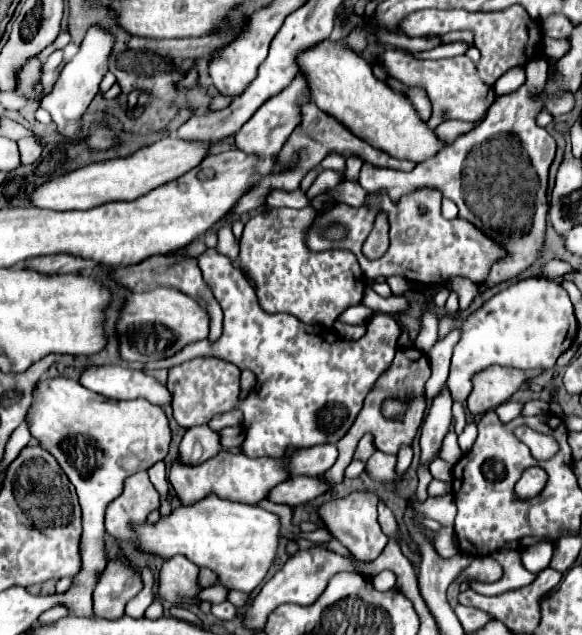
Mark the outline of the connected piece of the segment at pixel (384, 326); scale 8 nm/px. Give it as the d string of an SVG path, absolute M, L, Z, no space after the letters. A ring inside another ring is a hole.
M207 249L205 253L201 253L199 257L197 257L197 261L199 261L199 267L201 267L201 271L203 271L203 277L205 277L205 281L209 283L209 287L211 287L211 291L213 291L213 295L215 295L215 299L217 299L217 303L221 305L221 309L223 309L223 315L225 315L225 319L223 319L223 333L221 333L221 337L217 339L217 341L205 341L205 339L201 339L201 341L195 341L195 343L191 343L191 345L187 345L187 349L181 349L179 353L175 353L173 357L169 357L169 359L163 359L163 361L159 361L159 363L155 363L155 369L169 369L169 367L175 367L175 365L179 365L179 363L183 363L183 361L189 361L189 359L195 359L195 357L217 357L217 359L225 359L225 361L231 361L233 365L237 365L241 371L243 369L249 369L249 371L253 371L256 377L256 385L248 394L248 396L240 400L239 399L239 407L233 407L233 409L239 409L243 413L243 430L245 431L245 441L241 443L241 451L243 451L243 455L247 455L247 457L273 457L273 459L277 459L277 457L283 457L285 455L285 451L289 449L289 447L295 447L295 449L301 449L301 447L313 447L313 445L321 445L321 443L337 443L347 431L349 431L349 427L353 425L353 421L355 421L355 417L357 417L357 413L359 413L359 409L363 407L363 399L367 397L367 393L371 391L371 387L373 387L373 383L379 379L379 373L383 373L383 369L387 369L387 365L391 365L391 361L393 361L393 355L395 355L395 345L397 345L397 339L399 339L399 325L397 325L397 321L391 317L391 315L383 315L383 313L379 313L379 315L373 315L369 321L367 321L367 333L361 337L361 339L357 339L357 341L345 341L345 339L335 339L335 333L333 331L329 331L329 329L319 329L319 325L303 325L299 319L295 319L295 317L291 317L289 313L277 313L277 315L269 315L269 313L263 313L261 309L259 309L259 303L257 303L257 297L255 297L255 291L251 289L251 285L249 285L249 281L245 279L245 275L241 273L241 269L237 267L233 267L233 263L231 261L227 261L227 257L223 257L223 255L219 255L219 253L215 253L215 249ZM331 405L331 413L329 413L329 419L323 419L321 417L321 413L323 413L323 409L327 409Z

